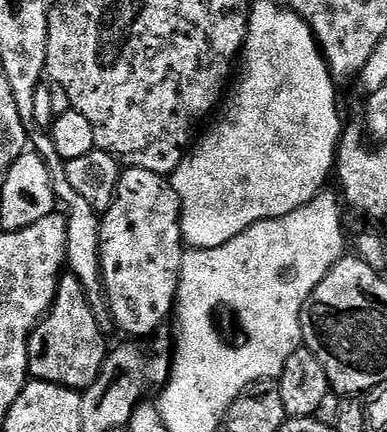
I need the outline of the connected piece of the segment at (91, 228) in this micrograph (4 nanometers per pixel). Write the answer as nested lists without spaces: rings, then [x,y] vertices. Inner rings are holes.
[[[34,128],[32,130],[31,149],[32,152],[41,156],[43,163],[47,167],[47,171],[51,175],[53,196],[56,204],[63,210],[63,216],[67,223],[67,227],[69,228],[69,234],[67,235],[67,251],[65,252],[68,272],[76,275],[79,279],[79,283],[83,283],[83,287],[89,295],[91,311],[95,311],[95,319],[101,326],[108,326],[111,321],[109,316],[109,303],[105,299],[101,283],[102,214],[97,213],[95,211],[95,207],[91,207],[91,203],[87,203],[85,200],[79,199],[79,194],[75,192],[75,187],[71,187],[70,181],[67,180],[66,161],[61,158],[59,151],[55,151],[55,143],[49,137],[46,130],[39,128]]]

